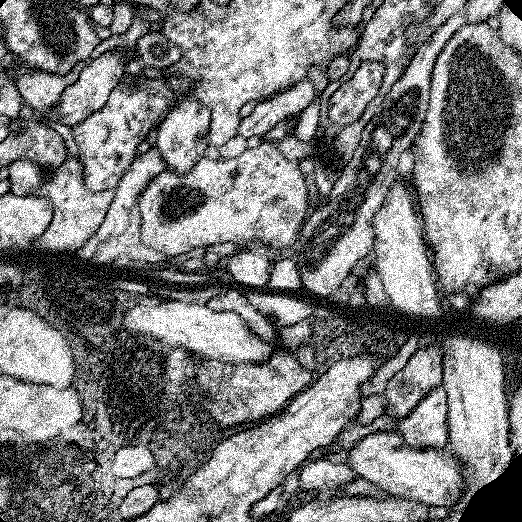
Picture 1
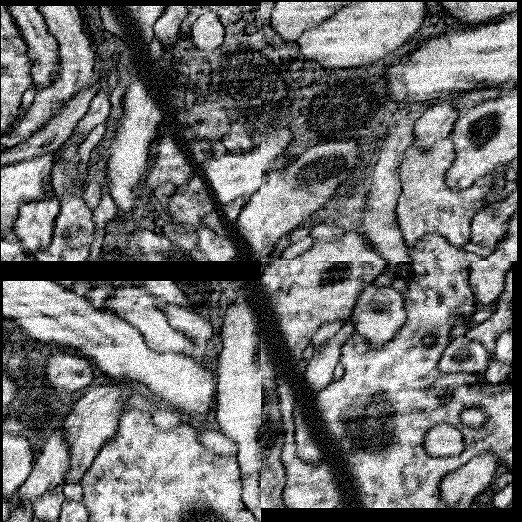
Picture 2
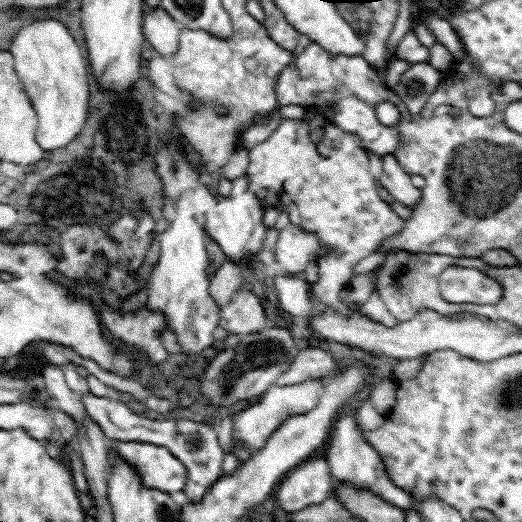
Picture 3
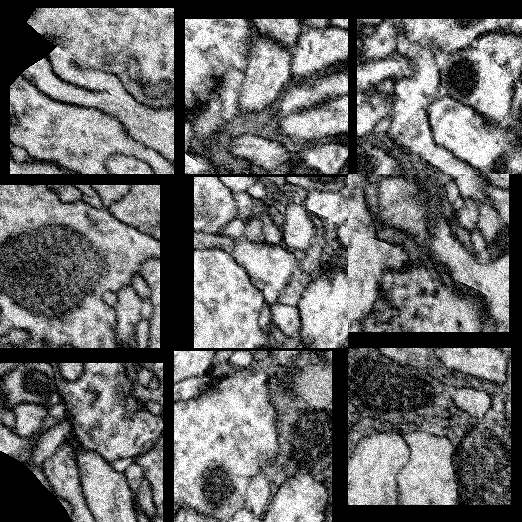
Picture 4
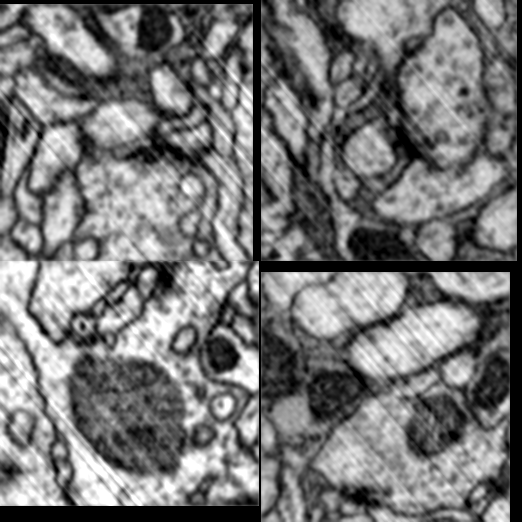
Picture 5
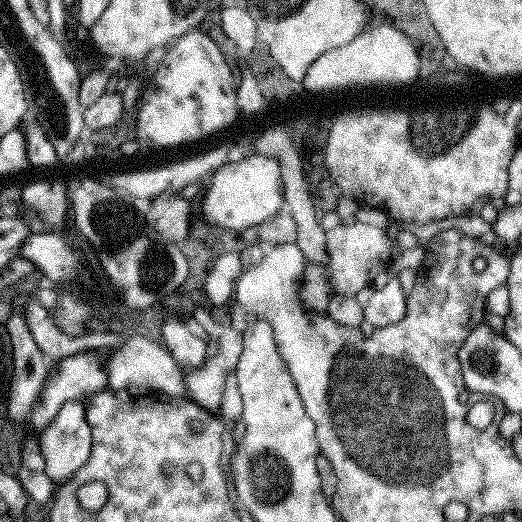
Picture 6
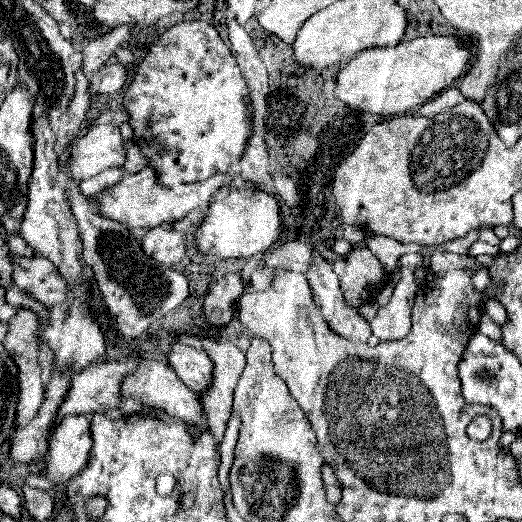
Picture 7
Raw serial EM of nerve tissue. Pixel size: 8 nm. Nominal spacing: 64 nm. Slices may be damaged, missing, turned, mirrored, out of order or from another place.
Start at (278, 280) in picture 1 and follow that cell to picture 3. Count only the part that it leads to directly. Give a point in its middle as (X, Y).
(294, 294)

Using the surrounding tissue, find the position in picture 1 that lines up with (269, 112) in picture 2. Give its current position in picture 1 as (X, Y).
(141, 349)

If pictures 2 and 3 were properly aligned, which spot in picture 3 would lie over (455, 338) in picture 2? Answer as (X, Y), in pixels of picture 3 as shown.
(393, 92)

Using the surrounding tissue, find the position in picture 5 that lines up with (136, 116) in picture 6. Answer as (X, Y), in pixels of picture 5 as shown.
(388, 90)

